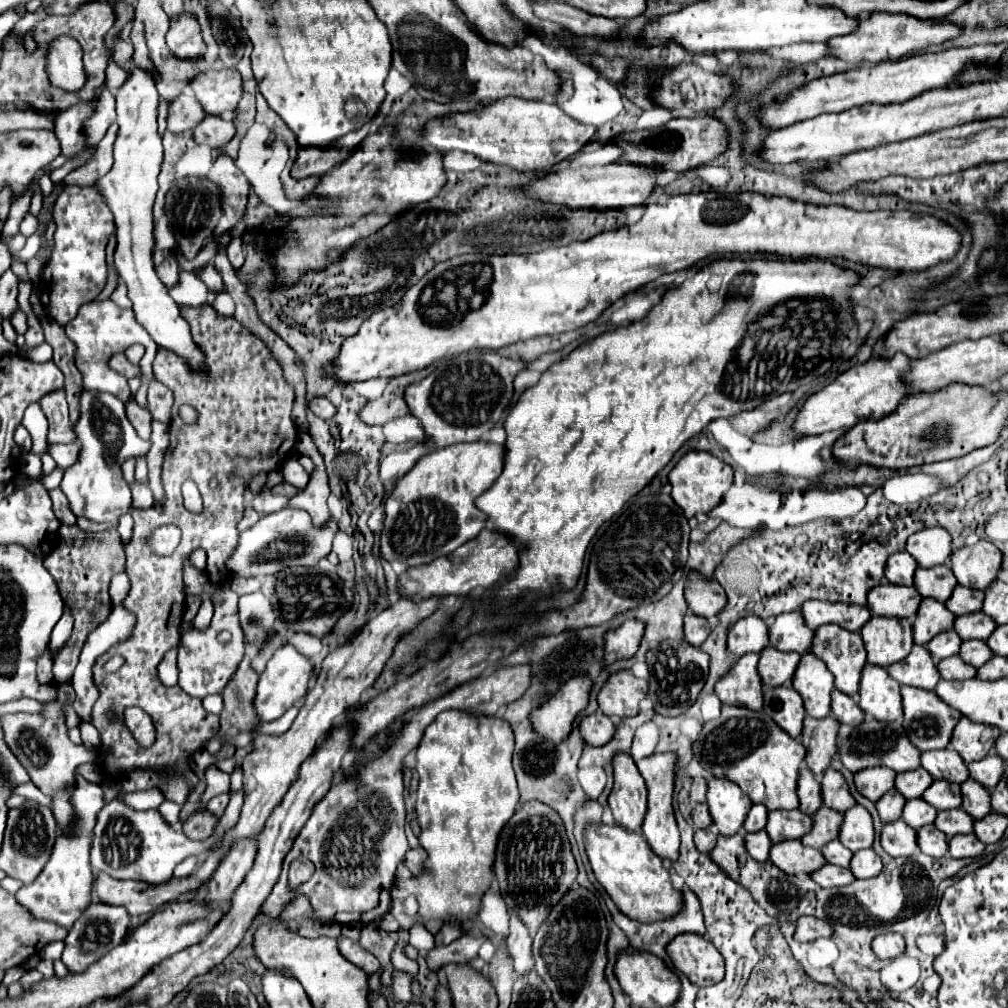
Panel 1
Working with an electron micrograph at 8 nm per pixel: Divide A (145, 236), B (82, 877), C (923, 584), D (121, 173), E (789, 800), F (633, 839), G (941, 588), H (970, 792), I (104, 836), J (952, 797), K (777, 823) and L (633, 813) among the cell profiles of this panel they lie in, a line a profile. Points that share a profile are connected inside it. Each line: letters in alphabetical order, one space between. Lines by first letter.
A D
B
C G
E
F
H
I
J
K
L

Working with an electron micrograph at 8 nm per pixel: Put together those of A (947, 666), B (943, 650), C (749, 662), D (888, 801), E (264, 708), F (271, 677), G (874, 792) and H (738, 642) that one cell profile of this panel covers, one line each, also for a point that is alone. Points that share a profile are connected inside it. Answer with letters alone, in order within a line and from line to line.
A
B
C
D
E F
G
H

